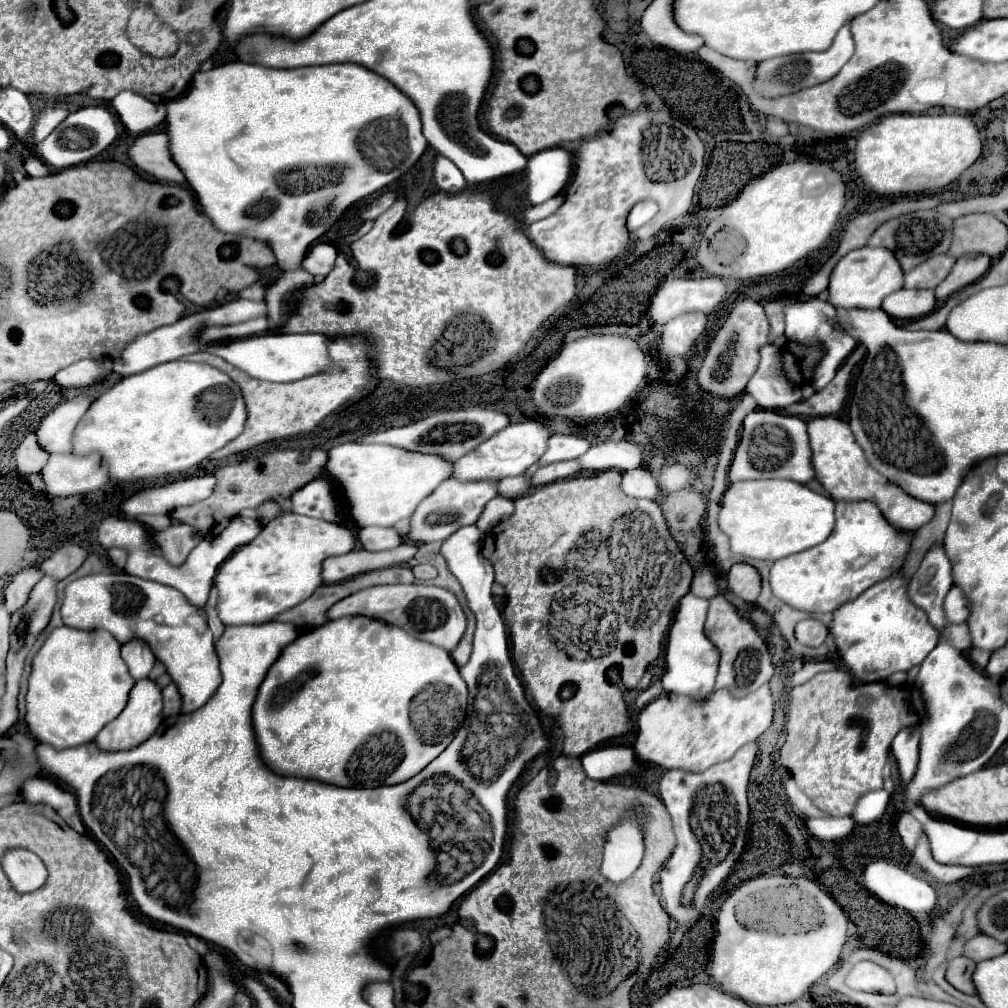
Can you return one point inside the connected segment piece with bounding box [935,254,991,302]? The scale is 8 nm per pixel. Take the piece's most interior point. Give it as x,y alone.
968,269

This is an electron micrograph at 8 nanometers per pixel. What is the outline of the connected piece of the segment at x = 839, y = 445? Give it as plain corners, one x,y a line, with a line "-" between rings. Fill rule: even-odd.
825,416
809,420
807,426
811,444
811,466
815,470
815,478
829,492
833,502
869,500
877,504
883,518
887,518
891,526
895,526
901,532
907,532
909,536
913,536
923,524
927,524
933,518
935,506
919,502
909,494
903,494
903,490
899,490
895,484
889,484
887,478
883,478
883,474
879,474
865,462
865,454
863,450
859,450
859,444
855,442
847,422
833,416

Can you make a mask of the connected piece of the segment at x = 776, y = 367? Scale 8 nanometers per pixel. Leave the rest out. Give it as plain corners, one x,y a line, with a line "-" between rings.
765,346
761,350
761,362
757,372
747,384
747,394
751,394
763,410
787,408
802,400
802,391
793,385
781,368
781,350
775,346

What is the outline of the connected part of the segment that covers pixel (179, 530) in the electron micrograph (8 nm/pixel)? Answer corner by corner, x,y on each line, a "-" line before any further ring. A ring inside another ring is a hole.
173,524
167,530
155,534
157,546
173,566
181,566
185,562
185,556
201,542
201,538
201,532
197,532
189,524

